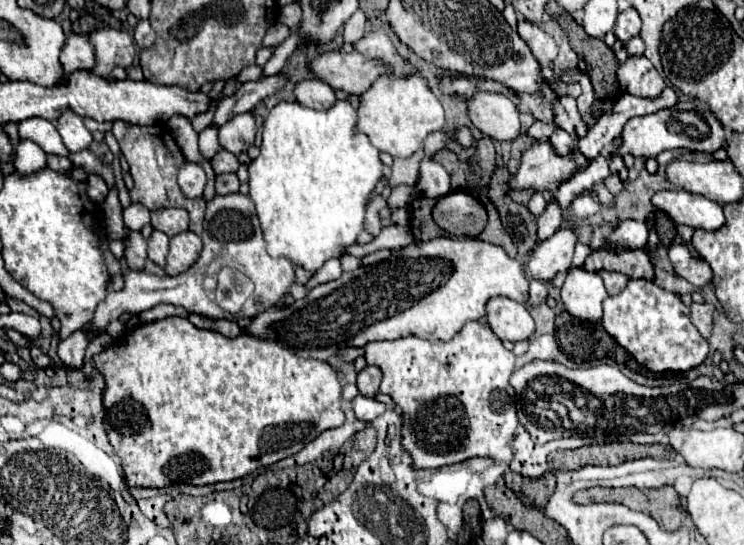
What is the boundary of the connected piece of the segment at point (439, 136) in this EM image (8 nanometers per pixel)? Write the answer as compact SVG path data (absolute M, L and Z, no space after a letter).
M435 131L433 135L427 135L427 137L425 137L425 143L423 143L425 155L431 157L431 155L437 153L439 149L443 149L443 147L445 147L445 141L447 141L447 137L445 137L443 133L439 133L439 131Z

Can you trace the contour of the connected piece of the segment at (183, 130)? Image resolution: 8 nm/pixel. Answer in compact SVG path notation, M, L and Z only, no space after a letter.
M175 115L175 117L171 117L171 119L167 121L167 127L169 127L169 131L173 133L177 145L181 147L185 159L191 161L191 163L199 163L199 165L205 169L205 173L207 173L207 185L205 185L203 199L213 199L213 197L215 197L215 187L213 187L213 183L215 183L215 173L213 173L211 165L201 157L201 153L199 153L199 149L197 149L197 133L193 131L191 121L189 121L187 117Z

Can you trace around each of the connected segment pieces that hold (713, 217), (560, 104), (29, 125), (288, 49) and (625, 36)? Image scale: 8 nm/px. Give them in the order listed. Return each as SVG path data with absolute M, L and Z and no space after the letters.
M659 191L653 197L657 209L665 211L677 225L715 231L725 225L723 203L689 191Z
M559 97L555 103L555 123L567 131L567 133L587 133L589 127L581 121L579 111L577 111L577 101L571 97Z
M33 117L33 119L25 119L19 123L19 137L21 139L31 139L33 143L37 143L47 155L57 155L57 157L69 157L67 147L63 145L59 131L55 129L55 125L47 119L41 117Z
M293 31L291 37L285 39L279 47L275 47L271 59L269 59L267 65L263 67L263 73L265 73L265 75L275 75L275 73L279 73L279 71L285 67L287 59L291 57L291 53L295 51L295 47L297 47L297 31Z
M627 9L627 11L621 11L617 21L615 21L615 35L619 41L629 41L631 37L639 35L639 29L641 29L641 19L639 19L639 13L635 9Z

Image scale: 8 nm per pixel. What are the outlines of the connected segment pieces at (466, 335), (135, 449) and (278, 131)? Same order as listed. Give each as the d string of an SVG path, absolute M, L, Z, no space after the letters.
M469 321L447 343L431 343L419 337L405 337L397 341L373 341L365 347L365 361L383 371L381 393L391 395L395 405L403 411L403 447L415 459L415 467L433 469L459 463L471 457L491 457L495 461L511 461L513 449L509 443L515 437L515 389L509 379L515 371L515 355L495 333L481 321Z
M167 317L153 323L137 323L135 327L127 329L121 335L121 339L115 339L107 349L93 355L93 365L99 369L107 385L103 393L103 407L107 411L105 421L109 425L107 435L109 435L109 443L115 455L121 459L121 467L123 467L125 481L129 487L169 487L177 483L211 485L211 483L221 483L221 481L233 481L233 479L253 473L259 467L273 465L289 455L299 453L309 441L313 441L323 431L335 429L345 423L345 413L341 409L343 385L339 381L337 371L329 363L323 363L317 359L295 357L291 351L279 347L273 341L261 341L247 335L229 339L215 331L197 329L187 319L181 319L181 317Z
M337 101L329 111L315 111L309 107L303 107L299 103L283 103L277 105L269 111L265 123L263 123L263 143L261 143L261 153L257 159L253 159L253 163L249 165L249 197L255 203L255 211L257 217L261 221L261 231L263 231L263 239L267 243L267 253L273 257L287 257L293 265L303 267L311 273L317 273L325 261L329 259L339 259L347 247L357 243L359 233L365 229L365 207L367 207L367 199L373 193L383 165L379 159L379 151L369 143L369 139L365 139L365 135L357 135L357 111L351 107L349 101Z

